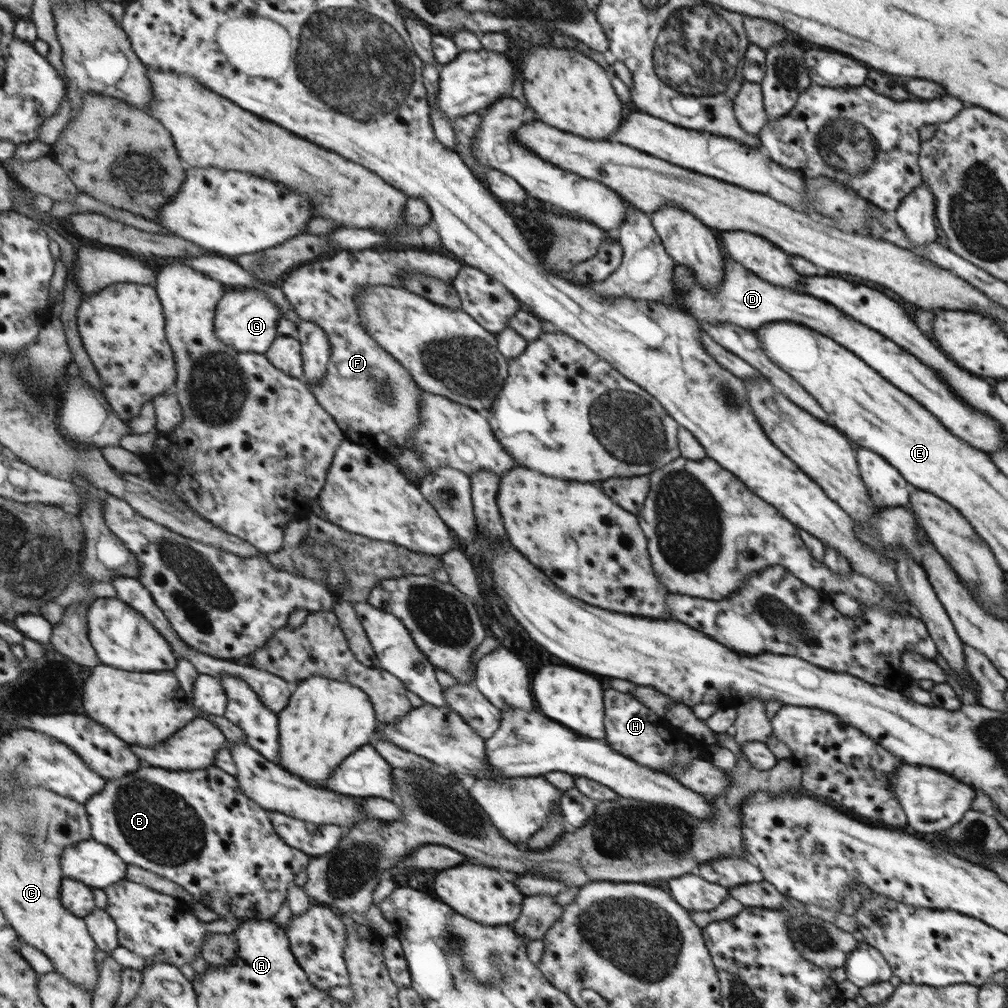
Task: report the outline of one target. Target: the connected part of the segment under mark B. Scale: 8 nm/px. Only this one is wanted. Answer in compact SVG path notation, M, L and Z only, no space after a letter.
M211 766L206 770L183 771L169 771L165 768L139 768L139 770L135 770L123 776L123 778L108 782L101 793L95 794L87 801L86 810L90 816L93 839L110 846L128 865L140 866L145 870L150 870L167 878L167 880L181 884L187 891L191 891L197 902L217 912L219 914L218 918L221 919L233 918L239 919L239 922L253 919L271 921L273 916L281 910L283 902L288 900L289 887L295 880L295 874L306 869L310 864L310 859L313 859L313 856L303 852L303 850L289 846L279 836L278 831L275 830L275 826L271 822L268 810L247 797L242 786L239 785L239 779L236 775L228 774L225 770L215 766Z

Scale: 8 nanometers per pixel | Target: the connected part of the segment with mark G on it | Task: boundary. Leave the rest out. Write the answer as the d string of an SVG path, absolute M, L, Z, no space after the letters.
M252 289L233 290L219 301L215 315L215 331L219 338L237 350L243 352L266 353L279 335L279 320L283 312L279 306L258 291Z

